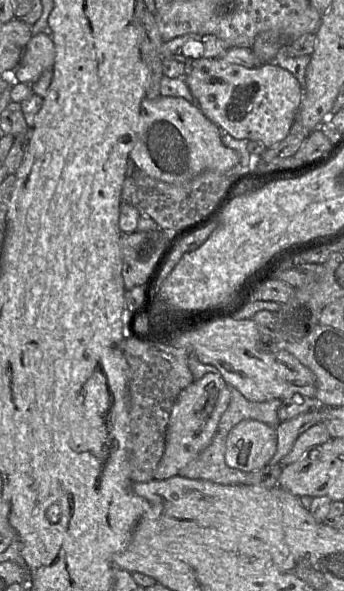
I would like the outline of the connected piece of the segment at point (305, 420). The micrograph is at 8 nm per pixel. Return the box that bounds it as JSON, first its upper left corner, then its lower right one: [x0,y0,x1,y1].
[268,407,324,465]

